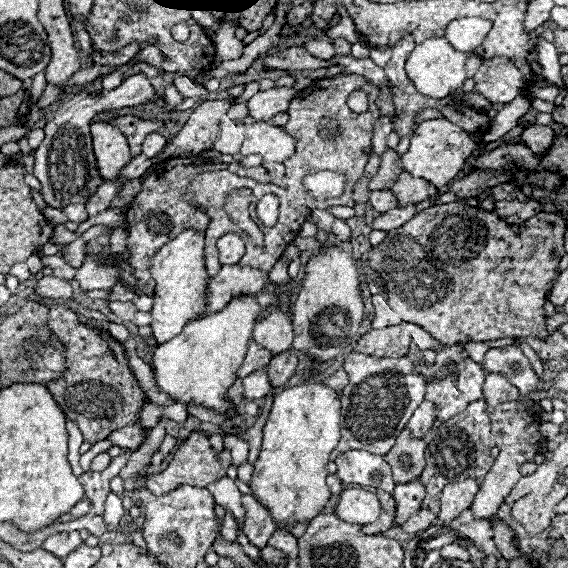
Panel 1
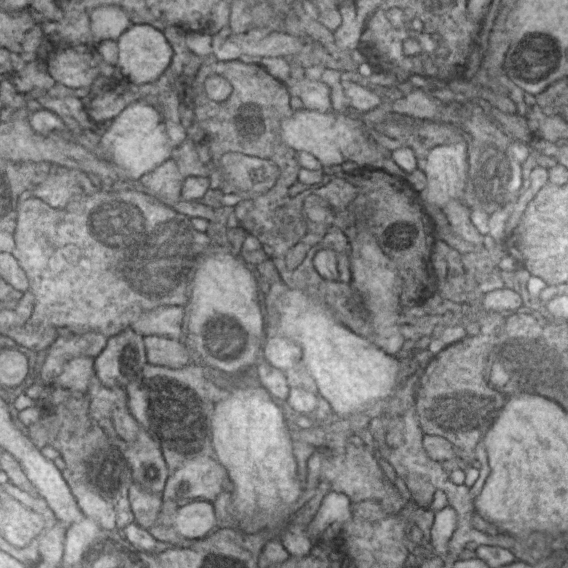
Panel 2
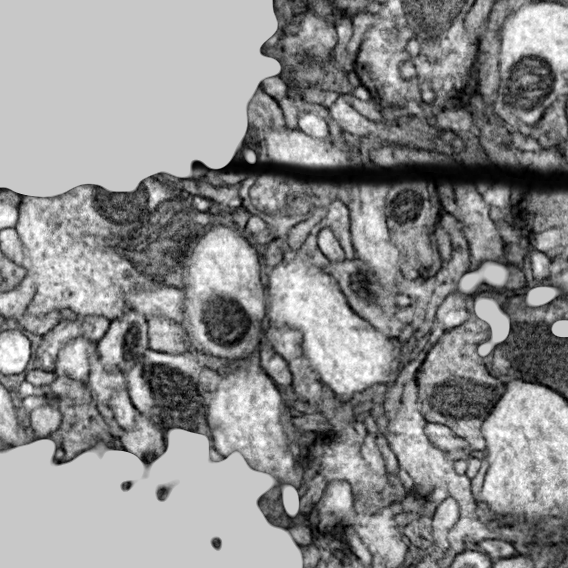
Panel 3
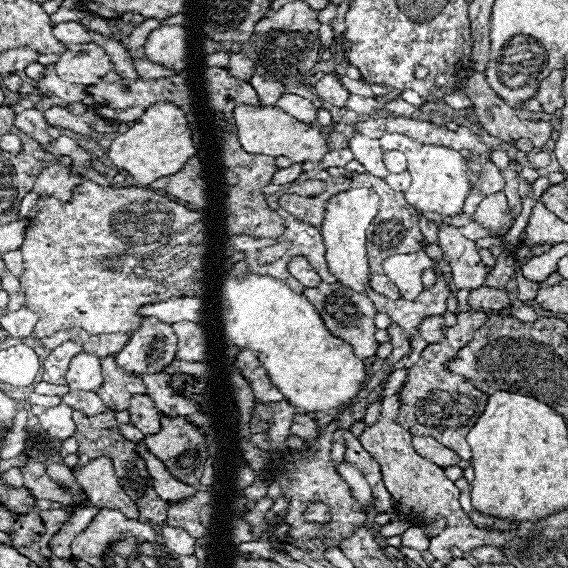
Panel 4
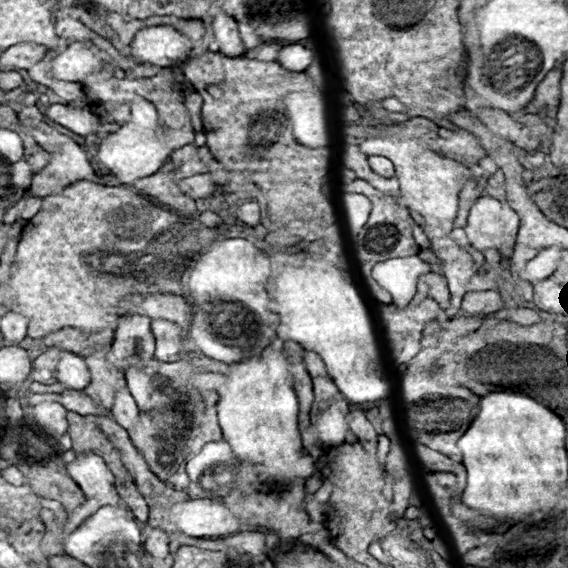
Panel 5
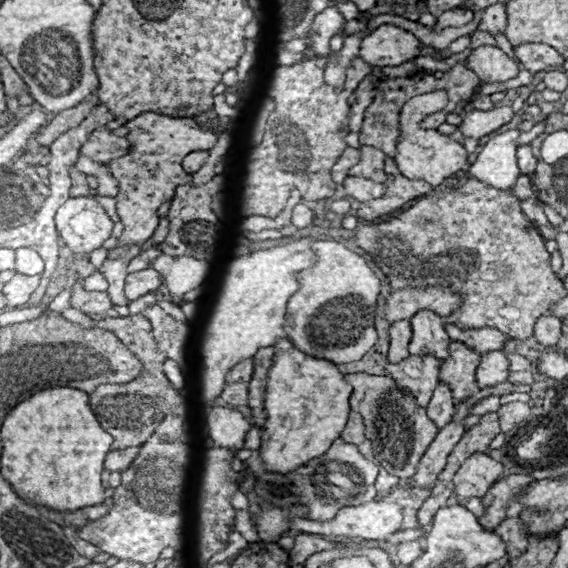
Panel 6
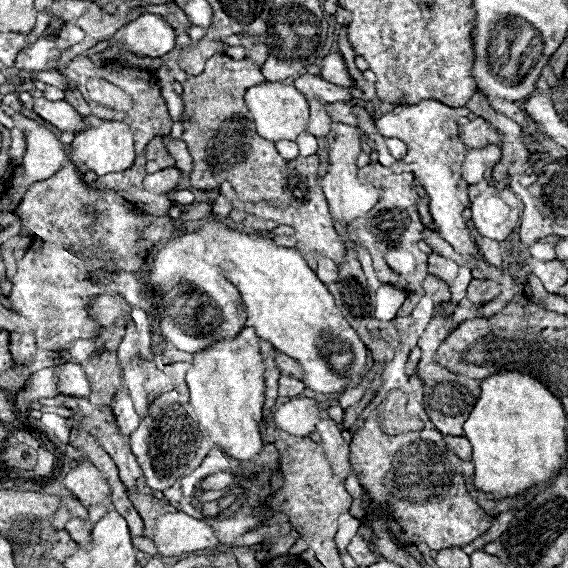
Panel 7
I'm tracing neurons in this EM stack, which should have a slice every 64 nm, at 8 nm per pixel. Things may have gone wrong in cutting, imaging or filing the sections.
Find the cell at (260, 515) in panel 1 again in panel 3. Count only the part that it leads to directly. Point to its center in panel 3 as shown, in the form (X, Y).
(301, 536)

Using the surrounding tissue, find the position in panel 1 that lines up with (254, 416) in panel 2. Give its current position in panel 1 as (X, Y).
(302, 403)

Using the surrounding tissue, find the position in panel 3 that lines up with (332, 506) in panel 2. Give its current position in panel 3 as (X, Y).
(334, 494)

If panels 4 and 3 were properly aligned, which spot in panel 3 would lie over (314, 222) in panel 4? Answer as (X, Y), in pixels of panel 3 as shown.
(339, 193)

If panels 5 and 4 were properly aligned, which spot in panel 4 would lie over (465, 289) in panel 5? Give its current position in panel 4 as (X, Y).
(470, 285)

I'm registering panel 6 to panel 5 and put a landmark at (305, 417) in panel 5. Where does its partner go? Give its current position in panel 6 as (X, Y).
(255, 421)

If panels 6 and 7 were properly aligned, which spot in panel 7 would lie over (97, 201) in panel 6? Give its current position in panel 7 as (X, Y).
(485, 188)

